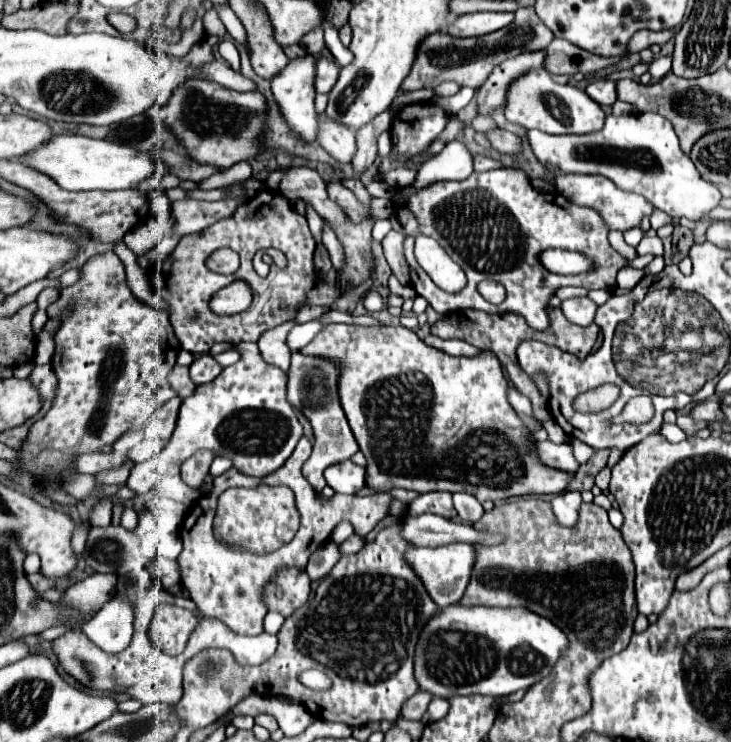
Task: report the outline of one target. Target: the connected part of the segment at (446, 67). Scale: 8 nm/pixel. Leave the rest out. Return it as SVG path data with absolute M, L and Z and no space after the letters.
M523 7L515 11L515 21L499 29L495 33L487 33L481 37L451 37L447 31L435 31L427 35L419 47L417 47L417 57L415 63L409 71L409 77L403 81L401 91L413 91L413 89L423 89L423 87L435 87L437 83L445 79L453 79L459 85L467 85L477 89L485 79L487 73L505 59L517 57L521 53L533 53L533 51L543 51L553 39L553 33L539 21L537 13L533 7Z

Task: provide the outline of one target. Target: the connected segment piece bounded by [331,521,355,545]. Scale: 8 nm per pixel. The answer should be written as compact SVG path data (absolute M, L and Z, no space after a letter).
M341 521L341 525L339 525L339 527L335 527L335 531L333 531L331 539L333 539L333 543L341 545L341 543L343 543L345 539L349 539L353 533L355 533L355 531L353 531L351 523L347 523L347 521Z

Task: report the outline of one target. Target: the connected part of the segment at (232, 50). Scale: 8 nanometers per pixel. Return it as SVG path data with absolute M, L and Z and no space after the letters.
M227 39L221 41L219 47L217 47L217 51L233 67L233 71L239 71L239 51L237 51L237 47L231 41L227 41Z

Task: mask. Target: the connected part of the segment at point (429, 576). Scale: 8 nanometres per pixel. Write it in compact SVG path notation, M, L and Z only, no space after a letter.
M455 543L455 545L435 547L435 549L415 547L415 549L409 549L407 559L411 561L415 573L419 573L419 577L423 577L423 581L427 585L427 591L431 593L433 601L439 607L449 607L449 605L459 603L459 599L463 597L463 593L465 593L465 589L467 589L467 585L471 581L475 555L477 555L477 549L473 545Z

